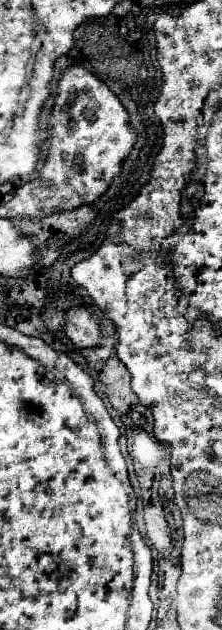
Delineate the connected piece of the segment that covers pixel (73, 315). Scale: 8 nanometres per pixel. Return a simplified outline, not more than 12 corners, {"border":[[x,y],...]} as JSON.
{"border":[[83,306],[67,312],[65,332],[79,348],[99,344],[101,330]]}

